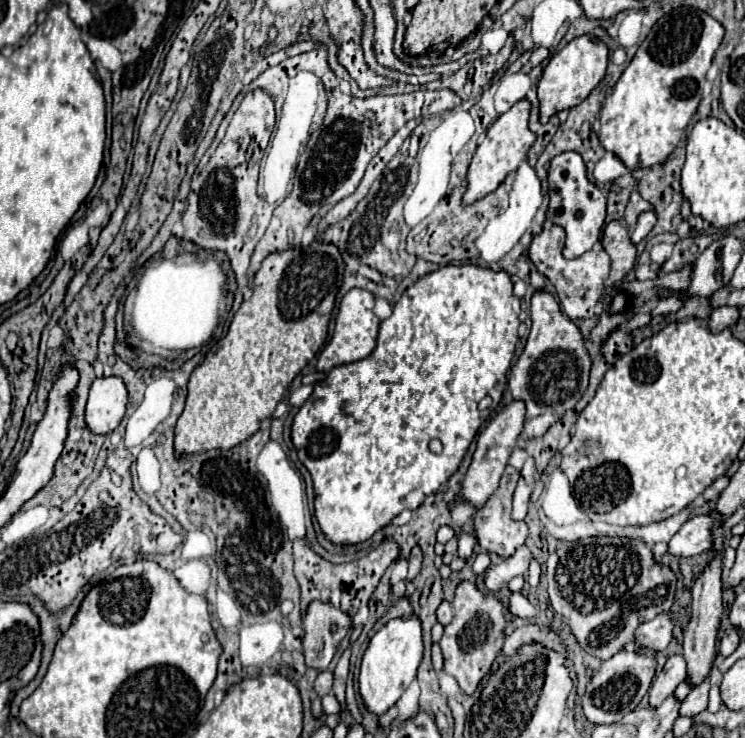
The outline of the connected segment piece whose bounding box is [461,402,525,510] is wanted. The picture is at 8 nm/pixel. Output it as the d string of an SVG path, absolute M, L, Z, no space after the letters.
M511 402L479 434L477 450L473 454L473 462L471 462L471 466L463 478L463 484L461 484L461 496L467 504L473 506L473 510L481 510L485 506L485 502L489 500L489 496L497 490L499 478L507 466L509 454L517 442L517 436L523 430L523 422L525 422L525 404L523 402Z

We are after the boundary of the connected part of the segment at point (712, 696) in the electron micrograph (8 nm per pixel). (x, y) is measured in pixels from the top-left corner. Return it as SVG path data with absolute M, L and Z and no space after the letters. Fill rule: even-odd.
M712 685L708 693L708 707L707 710L711 713L716 713L722 706L722 700L720 696L720 689L717 685Z

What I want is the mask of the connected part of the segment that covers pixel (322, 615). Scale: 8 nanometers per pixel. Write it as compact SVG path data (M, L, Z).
M313 602L303 618L305 664L315 670L325 670L349 628L351 618L347 614L333 610L325 602Z

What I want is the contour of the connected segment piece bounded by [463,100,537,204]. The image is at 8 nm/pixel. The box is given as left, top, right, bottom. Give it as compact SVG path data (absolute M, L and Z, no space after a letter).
M519 100L489 126L483 142L477 146L477 152L471 160L469 174L467 174L467 190L463 194L463 204L473 204L473 202L485 198L487 194L491 194L493 190L497 190L497 186L505 180L505 176L509 172L515 172L521 166L521 162L527 158L531 144L537 140L537 136L527 126L529 108L531 108L531 104L527 100Z

